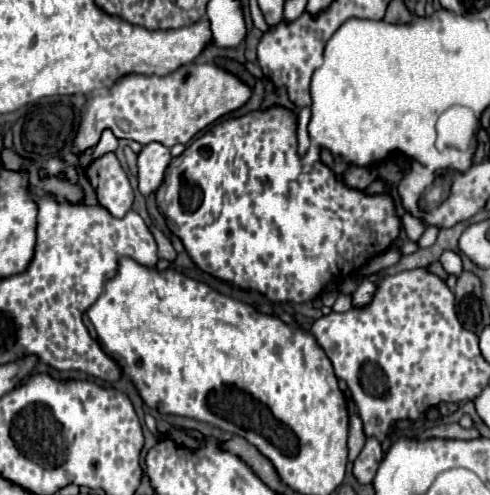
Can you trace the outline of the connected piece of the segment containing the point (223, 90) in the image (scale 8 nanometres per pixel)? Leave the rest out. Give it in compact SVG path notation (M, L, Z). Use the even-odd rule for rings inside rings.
M210 64L182 66L166 76L128 74L116 80L106 94L90 96L86 100L72 144L76 152L82 154L84 150L98 144L102 130L112 130L116 138L128 138L144 146L150 142L160 142L166 148L172 148L174 144L188 144L200 130L218 118L242 108L250 94L250 88L234 74ZM116 118L128 120L130 130L118 130Z

